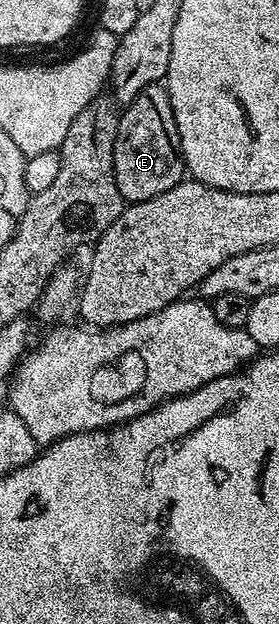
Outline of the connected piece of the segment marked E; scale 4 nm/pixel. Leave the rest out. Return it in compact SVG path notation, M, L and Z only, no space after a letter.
M165 84L149 85L132 99L132 103L121 110L114 144L114 174L116 187L120 187L123 202L147 201L164 191L172 191L184 179L186 163L182 160L182 146L178 144L178 128L172 115L172 103Z

